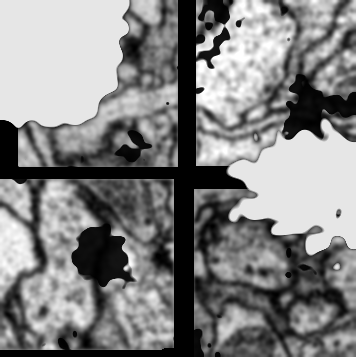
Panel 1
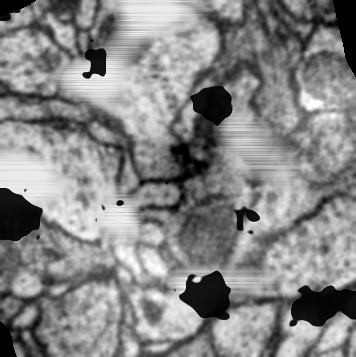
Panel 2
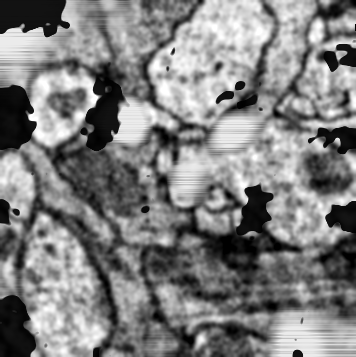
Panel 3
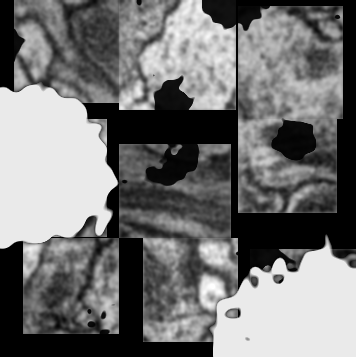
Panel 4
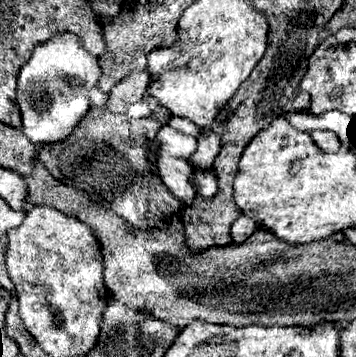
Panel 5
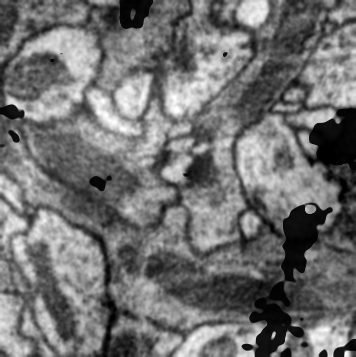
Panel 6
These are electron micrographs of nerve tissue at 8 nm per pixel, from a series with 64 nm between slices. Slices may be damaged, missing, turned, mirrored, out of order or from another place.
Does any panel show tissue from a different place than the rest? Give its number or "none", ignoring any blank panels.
none

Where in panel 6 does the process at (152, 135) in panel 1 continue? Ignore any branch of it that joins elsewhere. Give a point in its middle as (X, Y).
(133, 98)

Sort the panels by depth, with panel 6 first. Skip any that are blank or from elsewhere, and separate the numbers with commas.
6, 5, 4, 3, 2, 1

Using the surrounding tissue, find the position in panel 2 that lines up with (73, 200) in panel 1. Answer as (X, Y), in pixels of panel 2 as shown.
(245, 264)

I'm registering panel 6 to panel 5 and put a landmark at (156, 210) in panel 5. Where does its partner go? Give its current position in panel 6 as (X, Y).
(160, 214)

